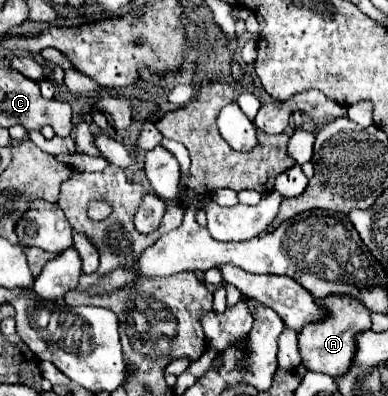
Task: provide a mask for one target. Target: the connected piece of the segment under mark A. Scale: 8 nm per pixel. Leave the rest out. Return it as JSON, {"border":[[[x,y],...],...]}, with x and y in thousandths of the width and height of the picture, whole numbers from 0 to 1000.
{"border":[[[853,747],[817,763],[832,768],[853,788],[853,798],[838,803],[832,813],[791,818],[791,828],[771,838],[771,889],[791,934],[874,955],[874,949],[889,949],[905,929],[905,909],[915,899],[920,843],[936,838],[941,828],[946,833],[956,828],[951,783],[925,758],[910,758],[894,747]]]}

